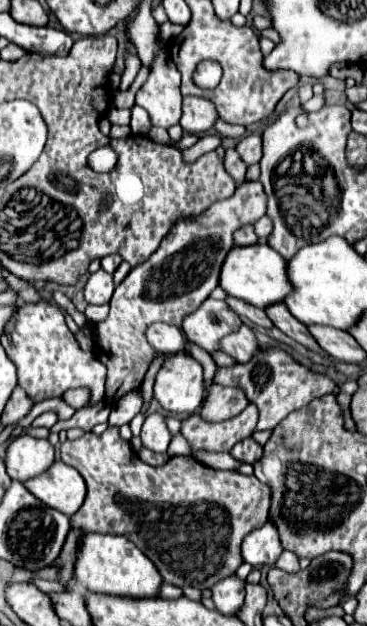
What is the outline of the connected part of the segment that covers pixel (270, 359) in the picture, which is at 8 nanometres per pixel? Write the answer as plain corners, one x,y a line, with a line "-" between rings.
260,349
252,357
252,361
248,361
248,363
218,369
214,381
218,385
240,387
246,393
248,401
252,401
258,407
260,417
258,417
256,431
266,431
266,429
272,431
292,411
300,409
300,407
306,407
312,399
318,399
318,397
322,397
326,393
332,393
334,387
336,387
332,379
328,379
326,375
308,371
306,367
296,363
288,353
284,353
280,349
270,349
270,351

